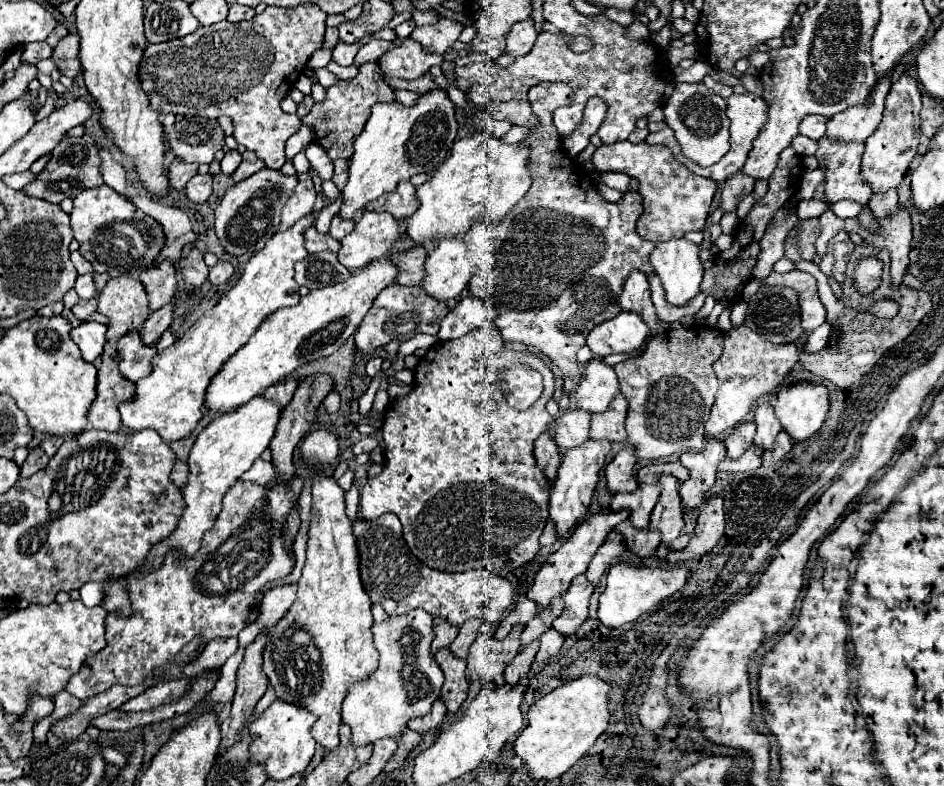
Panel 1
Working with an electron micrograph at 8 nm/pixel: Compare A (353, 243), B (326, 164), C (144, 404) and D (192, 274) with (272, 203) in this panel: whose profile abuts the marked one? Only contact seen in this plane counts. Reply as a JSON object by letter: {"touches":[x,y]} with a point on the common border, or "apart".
{"A":"apart","B":"apart","C":{"touches":[264,245]},"D":"apart"}

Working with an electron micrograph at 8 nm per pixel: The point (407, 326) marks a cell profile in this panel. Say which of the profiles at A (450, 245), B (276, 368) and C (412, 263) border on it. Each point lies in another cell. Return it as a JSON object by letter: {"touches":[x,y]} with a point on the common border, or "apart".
{"A":{"touches":[431,294]},"B":{"touches":[372,305]},"C":{"touches":[407,285]}}

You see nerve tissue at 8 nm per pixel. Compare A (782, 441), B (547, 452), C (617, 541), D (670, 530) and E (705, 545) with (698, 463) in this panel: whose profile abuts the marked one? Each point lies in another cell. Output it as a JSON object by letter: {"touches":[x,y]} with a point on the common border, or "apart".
{"A":"apart","B":"apart","C":"apart","D":{"touches":[680,497]},"E":{"touches":[704,501]}}

